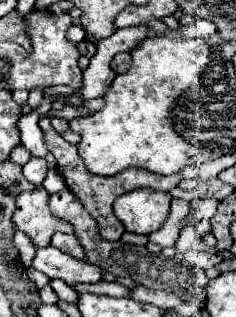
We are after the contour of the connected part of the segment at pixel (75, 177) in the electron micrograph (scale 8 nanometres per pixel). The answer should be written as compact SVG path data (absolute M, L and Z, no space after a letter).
M48 117L40 119L40 129L44 131L46 145L48 145L48 149L52 151L52 155L56 157L56 161L58 161L56 169L58 169L60 175L66 179L68 189L82 201L82 205L86 205L86 209L90 211L90 215L96 219L102 237L108 239L108 241L118 241L118 239L122 237L122 233L124 233L124 225L120 223L120 219L114 215L114 209L112 209L112 203L114 203L120 195L124 195L124 193L128 193L128 191L134 191L134 189L170 191L170 189L176 187L178 181L182 179L180 175L166 175L166 177L164 177L164 175L154 175L154 173L144 171L144 169L124 169L124 171L120 171L120 173L114 175L114 177L100 177L100 175L94 175L94 173L90 173L90 171L86 169L82 157L78 155L76 145L66 143L66 139L60 137L60 135L56 133L56 129L50 125L50 119L48 119Z

